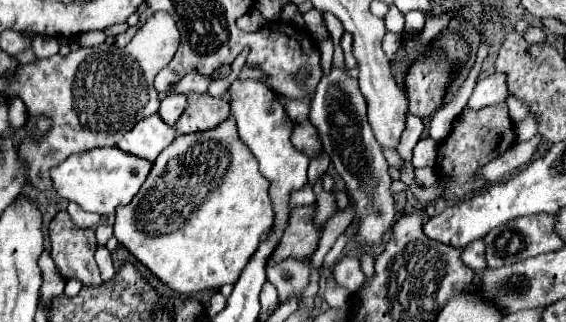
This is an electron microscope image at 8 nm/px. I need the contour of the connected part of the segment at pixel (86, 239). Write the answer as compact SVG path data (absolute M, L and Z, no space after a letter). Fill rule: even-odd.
M58 212L52 222L50 222L50 228L48 228L48 236L50 236L50 244L52 244L52 260L58 268L58 272L62 274L64 280L80 280L84 286L100 286L102 284L102 278L100 278L100 272L98 272L98 266L94 262L94 252L96 252L96 236L94 236L94 230L82 230L78 228L70 216L66 212Z

